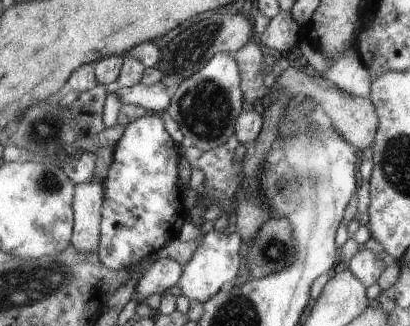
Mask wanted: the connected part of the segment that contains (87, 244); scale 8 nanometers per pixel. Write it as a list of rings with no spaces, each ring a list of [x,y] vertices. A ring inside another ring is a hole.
[[[95,178],[73,187],[73,229],[69,245],[80,254],[97,252],[103,179]]]

